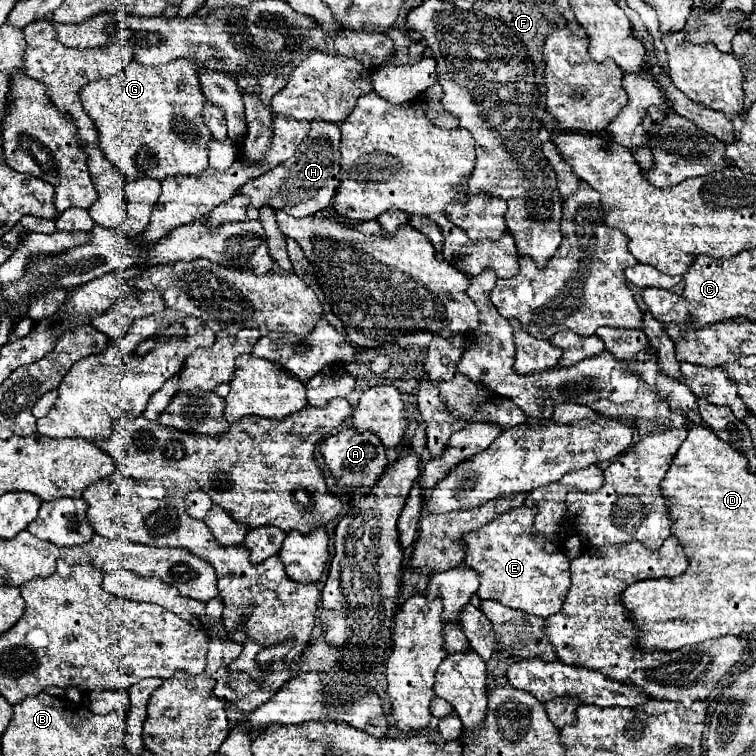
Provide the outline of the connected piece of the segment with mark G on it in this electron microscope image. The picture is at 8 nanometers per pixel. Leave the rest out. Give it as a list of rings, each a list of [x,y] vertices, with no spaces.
[[[177,58],[159,66],[143,66],[133,60],[121,72],[109,78],[93,80],[81,88],[79,100],[99,132],[99,148],[127,182],[145,176],[165,180],[167,176],[175,174],[199,174],[207,168],[207,142],[211,140],[211,132],[201,116],[201,108],[207,102],[197,80],[197,70],[201,68],[201,64],[185,58]]]

